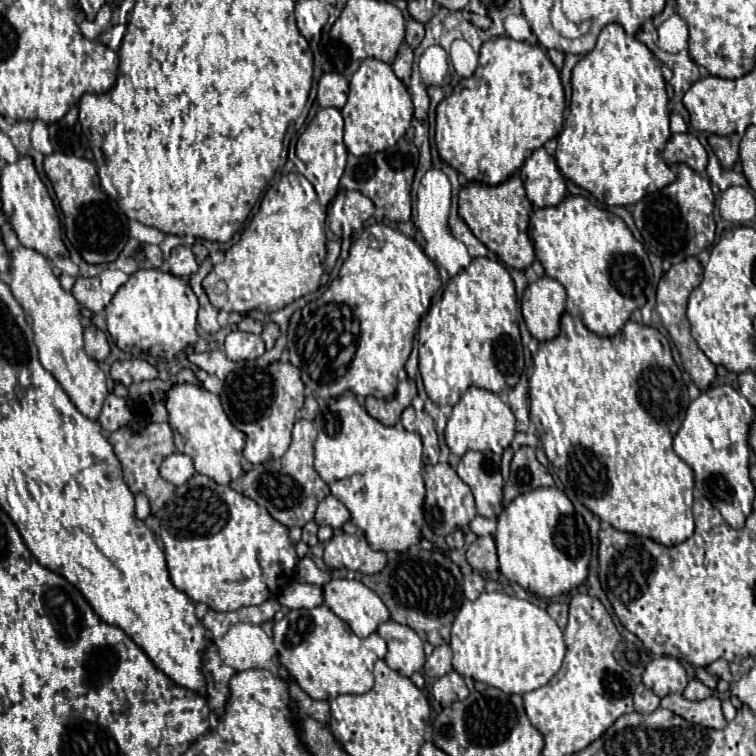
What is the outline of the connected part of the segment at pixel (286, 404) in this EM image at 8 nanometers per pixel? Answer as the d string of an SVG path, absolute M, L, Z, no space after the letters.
M272 362L266 368L246 366L228 374L220 400L230 422L246 434L244 458L256 466L266 460L282 458L288 450L296 412L304 404L304 384L300 380L300 370L290 362Z

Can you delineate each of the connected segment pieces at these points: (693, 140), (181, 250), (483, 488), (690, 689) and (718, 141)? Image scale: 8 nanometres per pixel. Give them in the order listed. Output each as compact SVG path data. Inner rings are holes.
M672 134L672 138L668 140L664 154L668 164L688 164L692 170L696 172L704 172L706 170L706 162L708 162L708 154L704 150L704 146L700 144L700 140L694 134Z
M176 246L168 258L168 264L170 264L170 272L180 278L188 278L198 270L192 250L186 246Z
M468 450L456 468L458 476L470 486L480 516L494 518L502 510L502 474L500 464L482 452Z
M692 678L692 680L688 682L686 690L684 690L684 696L690 698L690 700L704 700L704 698L708 698L708 696L712 696L712 694L714 694L714 692L712 692L706 684L702 684L700 680L696 680L696 678Z
M730 134L730 136L708 136L708 144L714 150L714 154L718 156L718 160L722 162L722 166L732 168L738 160L738 146L740 146L740 136L738 134Z

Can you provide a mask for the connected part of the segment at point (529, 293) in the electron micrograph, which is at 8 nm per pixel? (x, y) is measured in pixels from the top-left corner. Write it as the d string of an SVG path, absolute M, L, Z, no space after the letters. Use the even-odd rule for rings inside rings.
M542 276L528 284L522 296L522 316L530 334L536 340L554 338L554 334L558 334L558 322L564 306L566 290L558 280Z

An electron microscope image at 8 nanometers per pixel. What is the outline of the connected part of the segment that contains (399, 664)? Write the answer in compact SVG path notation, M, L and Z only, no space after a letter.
M386 620L378 626L378 634L388 644L388 654L384 660L392 670L402 676L412 676L414 672L422 670L426 662L424 642L410 626Z

